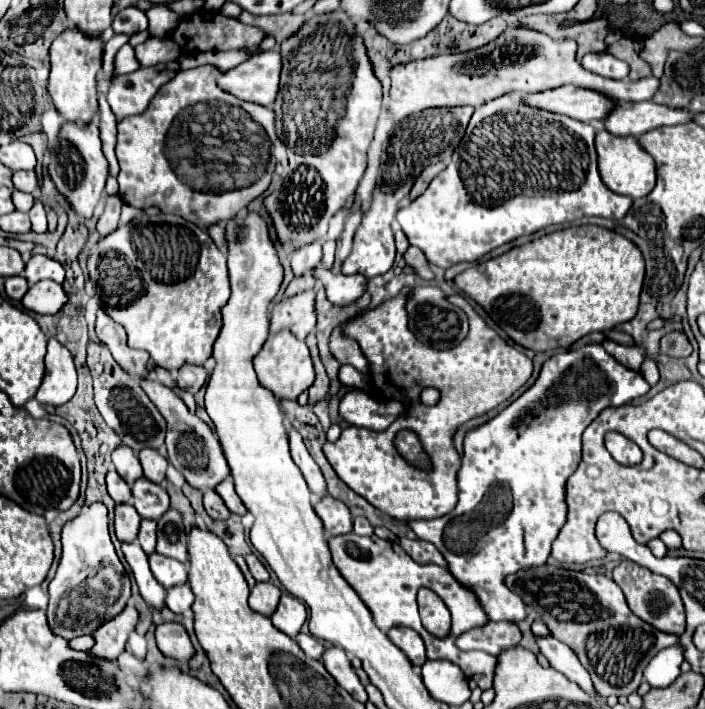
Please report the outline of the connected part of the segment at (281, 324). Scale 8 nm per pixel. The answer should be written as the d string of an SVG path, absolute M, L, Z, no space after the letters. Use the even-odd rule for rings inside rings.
M305 291L301 295L279 301L271 309L269 335L289 329L299 341L303 341L317 323L313 301L315 301L315 293L311 293L311 291Z

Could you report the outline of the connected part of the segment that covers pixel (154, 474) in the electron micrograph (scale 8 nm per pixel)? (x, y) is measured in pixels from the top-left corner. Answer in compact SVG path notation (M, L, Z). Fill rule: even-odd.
M143 449L143 451L139 451L139 461L141 461L143 473L145 473L145 477L149 481L161 483L165 479L167 461L155 449Z

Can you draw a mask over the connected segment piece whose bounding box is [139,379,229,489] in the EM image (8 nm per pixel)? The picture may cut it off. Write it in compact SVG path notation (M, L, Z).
M147 379L147 383L139 381L143 391L149 395L149 399L155 403L155 407L159 409L159 413L163 415L165 423L167 423L167 435L165 435L165 447L167 447L167 459L169 463L183 473L185 481L195 487L215 487L219 485L227 475L229 475L229 465L223 457L221 445L215 437L215 433L211 431L211 427L207 423L203 423L195 413L191 415L191 411L187 409L187 405L177 397L177 393L169 387L163 387L159 381L155 379Z

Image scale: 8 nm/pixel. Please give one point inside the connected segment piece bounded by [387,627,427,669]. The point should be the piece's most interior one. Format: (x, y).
(406, 639)

